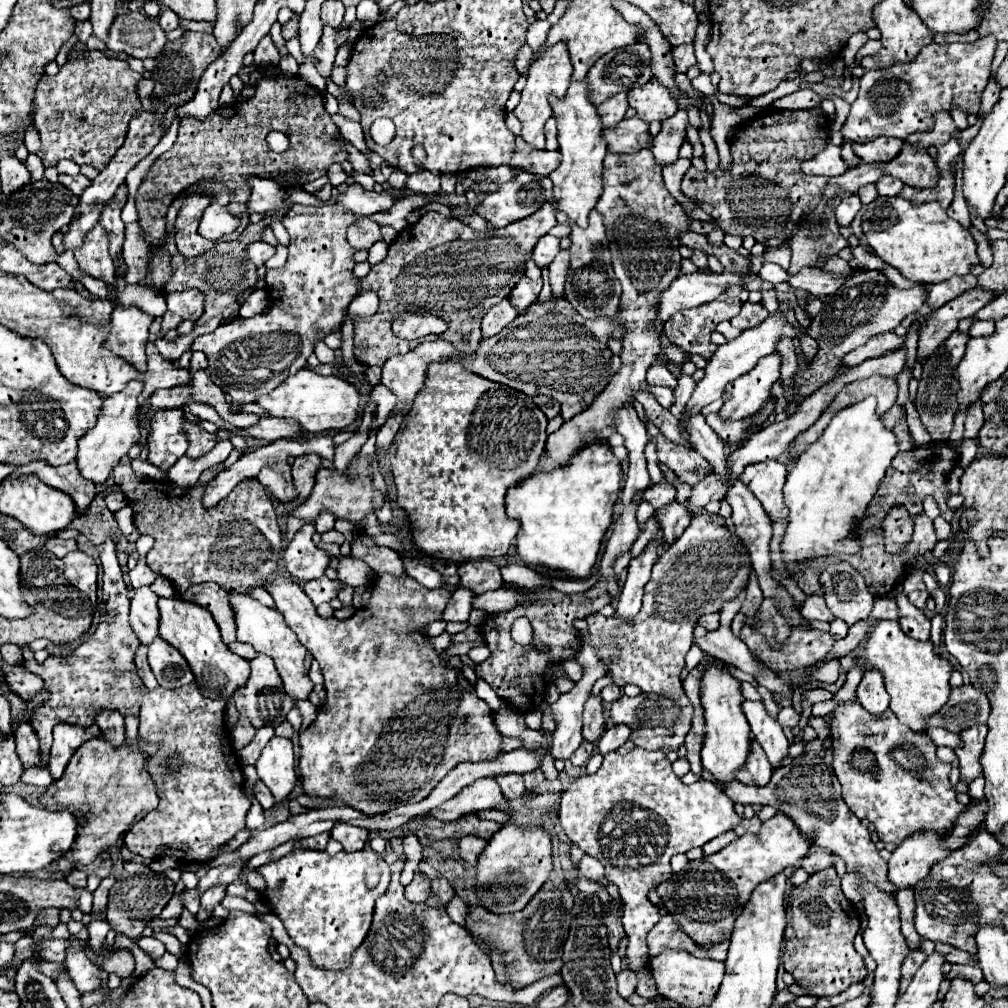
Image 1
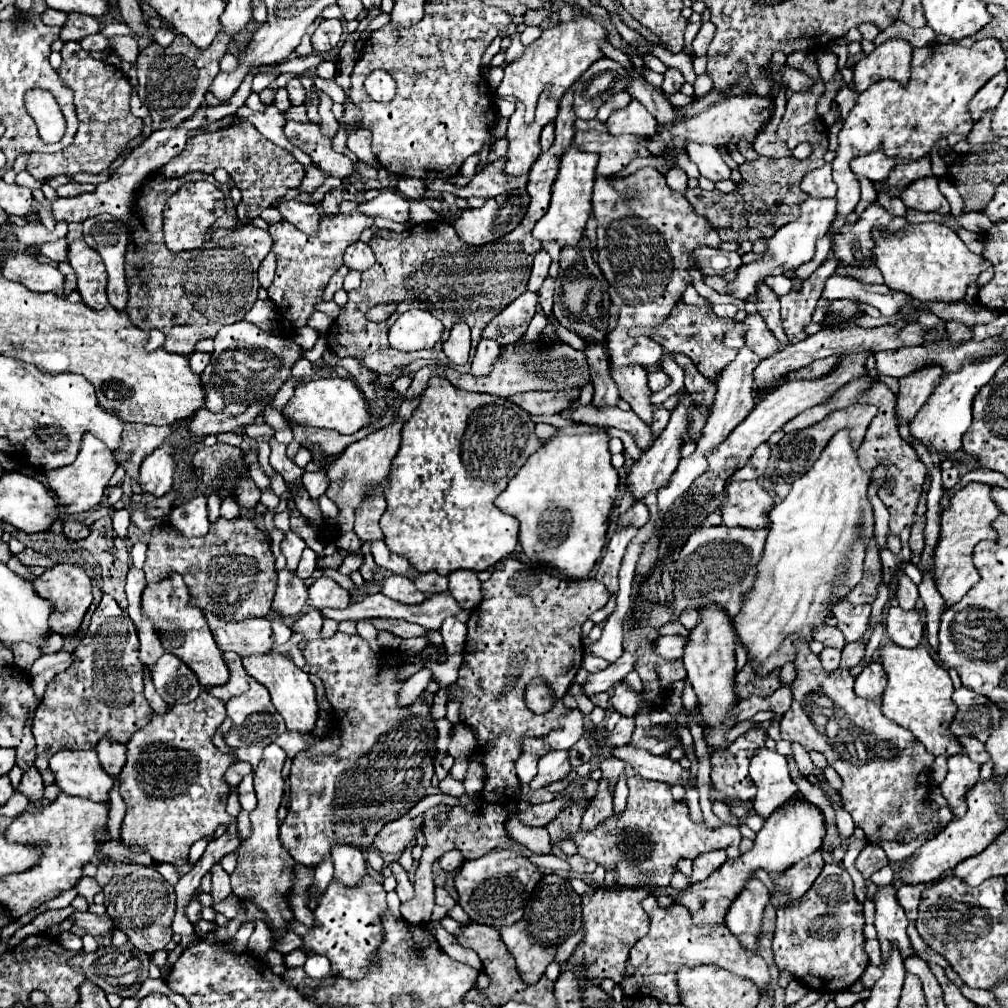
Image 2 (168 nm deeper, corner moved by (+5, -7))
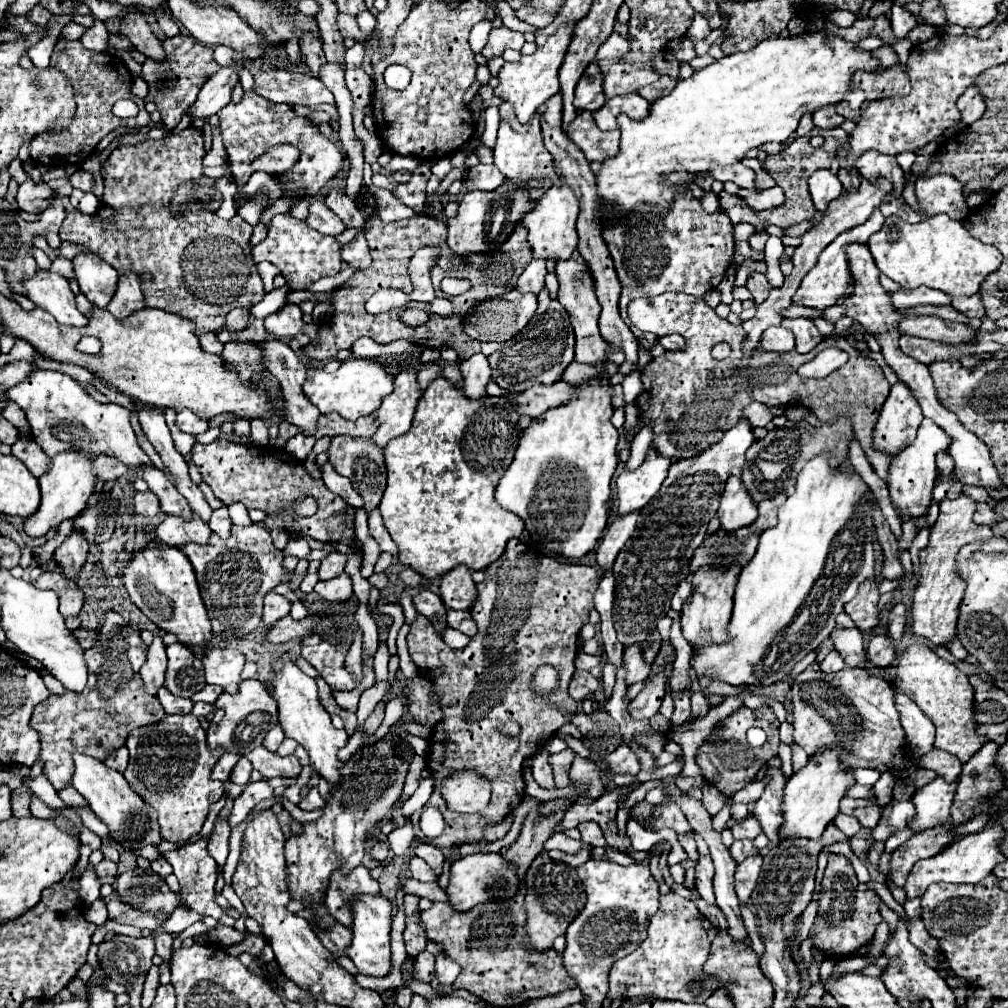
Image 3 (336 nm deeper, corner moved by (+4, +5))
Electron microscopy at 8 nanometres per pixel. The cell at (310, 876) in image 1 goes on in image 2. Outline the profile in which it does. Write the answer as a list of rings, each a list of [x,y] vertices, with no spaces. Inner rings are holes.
[[[367,877],[359,887],[351,889],[351,887],[345,887],[337,881],[331,881],[331,885],[327,887],[327,891],[319,897],[319,907],[313,911],[315,915],[315,921],[317,921],[317,927],[303,937],[305,941],[305,947],[307,949],[313,949],[317,955],[325,955],[331,963],[331,971],[335,977],[345,977],[345,979],[361,979],[363,973],[369,971],[369,967],[373,963],[377,963],[377,949],[379,949],[379,943],[383,941],[383,911],[387,909],[387,903],[385,903],[385,889],[373,881],[373,877]]]

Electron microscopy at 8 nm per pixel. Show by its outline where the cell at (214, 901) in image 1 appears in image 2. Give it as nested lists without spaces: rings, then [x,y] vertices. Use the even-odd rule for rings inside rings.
[[[217,863],[217,865],[213,865],[213,869],[211,869],[211,877],[213,877],[213,899],[215,899],[215,903],[219,903],[219,901],[223,901],[225,897],[229,897],[231,895],[231,885],[229,885],[229,875],[223,871],[223,867]]]

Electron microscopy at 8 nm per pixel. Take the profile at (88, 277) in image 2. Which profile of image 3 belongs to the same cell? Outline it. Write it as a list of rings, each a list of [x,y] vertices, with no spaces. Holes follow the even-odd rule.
[[[82,251],[74,259],[74,271],[76,281],[80,285],[80,291],[88,297],[88,301],[96,307],[106,307],[116,291],[118,271],[104,263],[98,255],[92,251]]]

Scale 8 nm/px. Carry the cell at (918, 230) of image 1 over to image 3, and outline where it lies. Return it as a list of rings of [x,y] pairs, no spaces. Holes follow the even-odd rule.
[[[944,213],[926,217],[914,225],[892,215],[886,219],[884,227],[868,239],[868,247],[878,269],[902,287],[914,289],[926,285],[952,297],[976,295],[986,275],[996,271],[1002,259],[1002,253],[994,245],[984,245],[974,239],[962,221],[956,221]]]

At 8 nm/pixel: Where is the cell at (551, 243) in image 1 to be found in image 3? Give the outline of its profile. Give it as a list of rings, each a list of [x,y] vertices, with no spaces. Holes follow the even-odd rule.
[[[532,259],[532,263],[520,275],[516,287],[520,291],[540,293],[540,289],[544,287],[544,275],[546,275],[546,259]]]

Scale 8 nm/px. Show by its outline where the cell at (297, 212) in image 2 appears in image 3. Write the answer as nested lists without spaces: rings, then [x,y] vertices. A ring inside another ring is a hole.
[[[310,197],[306,223],[308,227],[324,235],[340,235],[344,231],[344,223],[340,223],[340,217],[336,217],[334,211],[330,211],[318,197]]]

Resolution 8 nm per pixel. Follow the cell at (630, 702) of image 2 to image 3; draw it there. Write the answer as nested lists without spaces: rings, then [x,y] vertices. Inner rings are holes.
[[[630,645],[630,647],[624,649],[624,671],[626,671],[624,679],[626,679],[628,687],[648,677],[650,665],[644,663],[642,651],[638,649],[638,645]]]

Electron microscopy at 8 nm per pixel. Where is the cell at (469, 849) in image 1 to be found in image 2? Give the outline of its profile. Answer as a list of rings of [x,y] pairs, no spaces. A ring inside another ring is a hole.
[[[453,849],[453,851],[445,853],[445,855],[439,859],[439,865],[441,865],[443,871],[455,873],[455,871],[459,871],[459,867],[463,865],[463,855],[461,855],[457,849]]]

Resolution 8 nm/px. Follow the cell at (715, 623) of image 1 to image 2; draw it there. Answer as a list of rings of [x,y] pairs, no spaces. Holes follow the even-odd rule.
[[[687,609],[683,611],[683,615],[679,615],[679,623],[689,631],[697,625],[697,621],[699,621],[699,613],[695,609]]]

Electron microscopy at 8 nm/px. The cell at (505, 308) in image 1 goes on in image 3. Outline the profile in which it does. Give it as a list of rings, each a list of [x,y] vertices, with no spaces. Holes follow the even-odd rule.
[[[476,353],[472,355],[470,359],[462,361],[460,363],[460,369],[462,369],[462,375],[464,375],[464,393],[470,395],[470,397],[480,397],[486,393],[486,385],[490,381],[490,375],[492,375],[492,369],[490,369],[490,361],[484,353]]]

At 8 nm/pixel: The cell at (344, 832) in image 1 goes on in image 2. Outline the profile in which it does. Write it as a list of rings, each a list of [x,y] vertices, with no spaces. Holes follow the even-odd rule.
[[[335,845],[331,849],[331,859],[335,867],[333,879],[339,879],[339,883],[347,887],[357,887],[361,879],[367,875],[367,863],[363,851],[357,847]]]

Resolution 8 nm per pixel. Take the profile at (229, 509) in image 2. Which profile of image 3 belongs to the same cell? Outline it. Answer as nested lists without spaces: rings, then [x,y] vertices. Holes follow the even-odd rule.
[[[242,503],[228,505],[228,511],[230,511],[232,523],[236,523],[236,525],[252,525],[252,521],[250,521],[250,517],[248,517],[248,509],[246,509]]]

